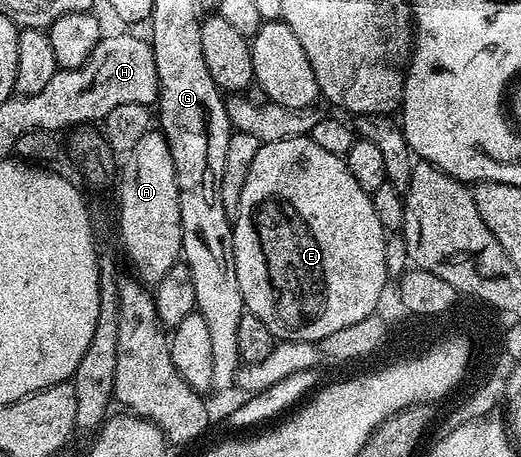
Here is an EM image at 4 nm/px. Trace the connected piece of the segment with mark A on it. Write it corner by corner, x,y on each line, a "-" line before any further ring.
152,129
131,151
125,152
126,164
121,164
118,187
118,231
122,234
122,245
134,266
133,274
147,285
157,285
182,259
182,222
180,221
180,201
176,185
176,165
172,165
172,153
168,141
161,130

